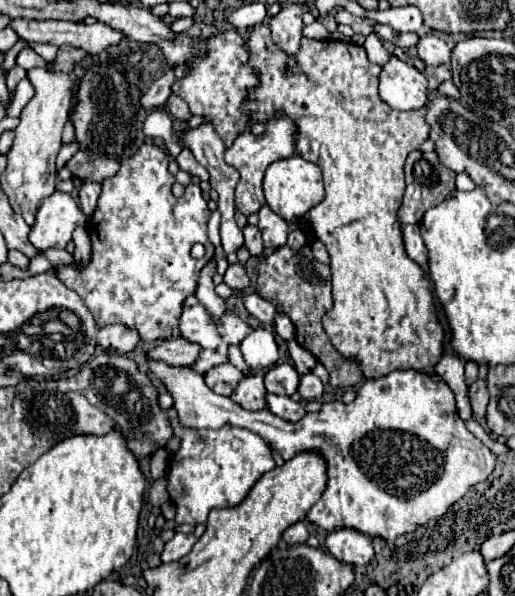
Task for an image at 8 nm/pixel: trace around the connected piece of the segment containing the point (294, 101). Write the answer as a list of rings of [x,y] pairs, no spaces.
[[[259,23],[253,27],[249,39],[245,41],[245,49],[249,53],[249,61],[251,61],[251,67],[255,69],[257,77],[259,77],[259,85],[255,89],[249,89],[247,95],[249,99],[243,101],[243,113],[247,113],[249,119],[253,121],[259,121],[259,123],[267,123],[269,119],[273,119],[275,115],[287,115],[289,119],[295,121],[297,125],[297,143],[295,143],[295,149],[297,153],[307,159],[307,161],[313,161],[321,167],[323,171],[323,181],[325,181],[325,197],[319,205],[315,205],[311,211],[309,211],[309,221],[317,233],[317,239],[321,239],[331,255],[331,273],[333,273],[333,309],[327,313],[327,335],[331,339],[331,343],[339,349],[339,353],[347,359],[355,359],[359,361],[359,365],[363,367],[363,375],[367,379],[377,379],[377,377],[383,377],[395,369],[417,369],[417,371],[433,371],[433,365],[439,361],[441,353],[443,353],[443,329],[437,321],[437,315],[435,315],[435,307],[433,307],[433,295],[429,291],[429,279],[425,277],[423,269],[411,261],[405,253],[405,247],[403,247],[403,237],[401,237],[401,225],[397,221],[397,211],[401,207],[401,197],[403,197],[403,191],[405,191],[405,179],[403,179],[403,163],[407,159],[407,155],[417,149],[427,137],[429,137],[429,125],[425,121],[425,113],[427,113],[427,107],[423,109],[415,109],[415,111],[395,111],[391,109],[377,93],[377,85],[379,85],[379,73],[381,73],[381,65],[373,65],[369,59],[367,59],[367,53],[363,47],[359,45],[353,45],[353,43],[345,43],[345,41],[333,41],[333,39],[327,39],[327,41],[317,41],[317,39],[309,39],[309,37],[303,37],[301,39],[301,47],[299,47],[299,53],[295,55],[287,55],[283,53],[283,49],[279,49],[273,39],[271,39],[271,29],[269,29],[269,23]]]

